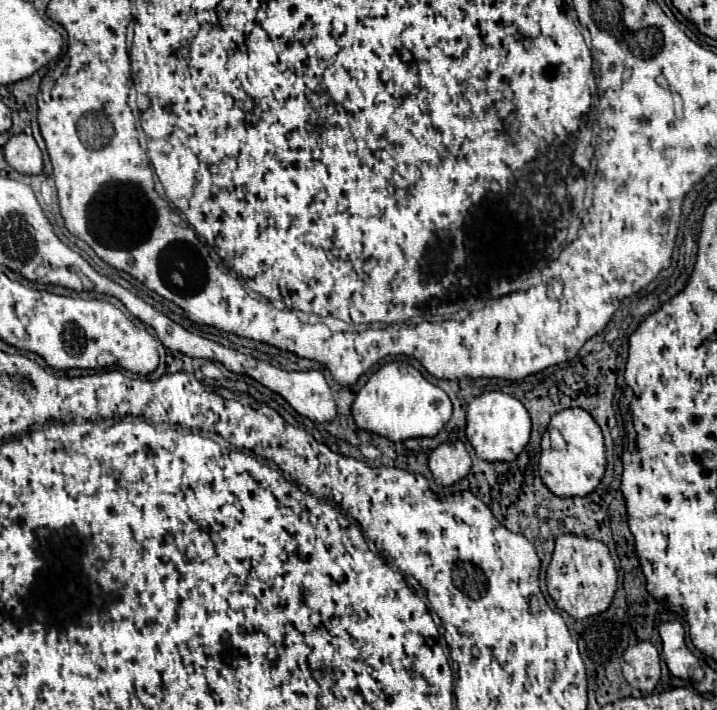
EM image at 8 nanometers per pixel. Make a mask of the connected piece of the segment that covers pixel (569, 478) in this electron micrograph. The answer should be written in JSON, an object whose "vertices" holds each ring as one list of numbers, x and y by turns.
{"vertices":[[565,408,559,414,555,414,549,422,549,430,559,430,567,442,565,450,553,450,549,442,549,432,545,432,541,440,541,460,539,460,539,474,545,482,545,486,555,494,563,498,571,496,587,496,593,492,605,472,605,446,603,446,603,434,597,422,591,418,589,412,583,408]]}

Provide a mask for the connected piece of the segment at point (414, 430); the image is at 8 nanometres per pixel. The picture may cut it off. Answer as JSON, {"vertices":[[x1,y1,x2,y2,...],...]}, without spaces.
{"vertices":[[387,362,359,390,351,412,361,430,401,442,409,438,435,436,451,418,451,400,439,386,427,382,411,364]]}

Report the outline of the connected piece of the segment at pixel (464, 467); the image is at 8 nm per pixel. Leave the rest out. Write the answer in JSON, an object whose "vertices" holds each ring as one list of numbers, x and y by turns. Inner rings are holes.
{"vertices":[[461,440,439,444,429,456,429,470,439,486,451,486,467,476,471,468,469,452]]}

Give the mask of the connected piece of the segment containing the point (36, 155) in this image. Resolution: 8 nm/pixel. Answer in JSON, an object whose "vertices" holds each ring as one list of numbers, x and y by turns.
{"vertices":[[13,134,5,144,5,158,11,168,21,174,41,174,43,172,43,156,33,136,29,134]]}

